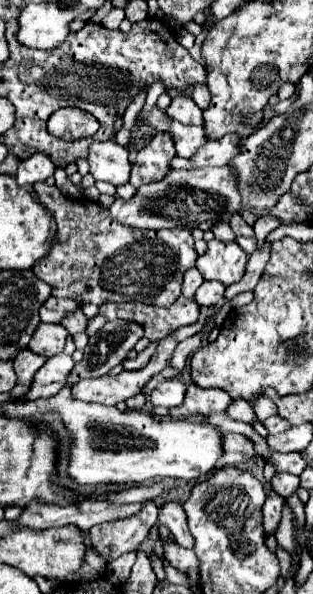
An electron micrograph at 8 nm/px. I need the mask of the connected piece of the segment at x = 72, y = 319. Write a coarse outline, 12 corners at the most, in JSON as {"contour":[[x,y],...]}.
{"contour":[[74,311],[62,319],[70,335],[84,333],[88,317]]}

